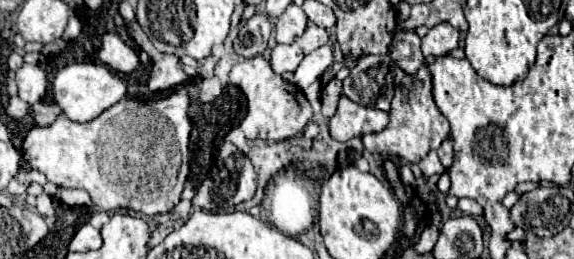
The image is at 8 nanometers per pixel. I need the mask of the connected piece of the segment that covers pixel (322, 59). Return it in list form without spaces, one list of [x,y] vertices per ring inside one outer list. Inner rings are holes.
[[[321,46],[315,52],[307,54],[303,58],[303,62],[299,64],[299,68],[295,70],[293,76],[293,84],[299,88],[307,88],[309,84],[313,84],[329,66],[333,64],[333,50],[329,46]]]

